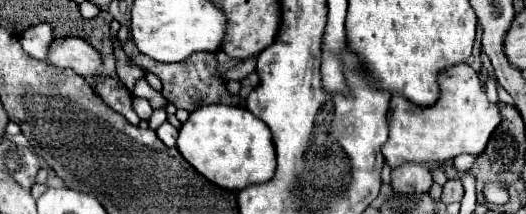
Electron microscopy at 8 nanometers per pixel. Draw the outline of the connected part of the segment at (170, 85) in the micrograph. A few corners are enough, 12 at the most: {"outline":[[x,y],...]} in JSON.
{"outline":[[215,53],[181,63],[131,59],[163,83],[165,99],[195,111],[205,103],[239,105],[217,75]]}

